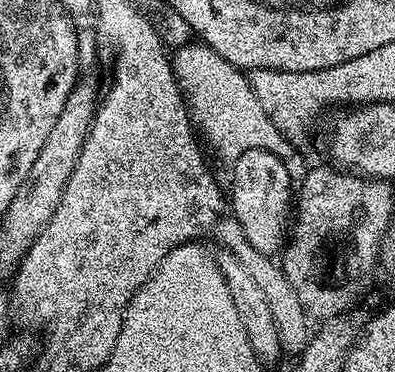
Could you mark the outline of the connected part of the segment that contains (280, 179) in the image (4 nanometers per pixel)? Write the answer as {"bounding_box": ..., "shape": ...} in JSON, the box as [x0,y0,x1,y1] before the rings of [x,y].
{"bounding_box":[231,148,294,256],"shape":[[[259,148],[245,151],[232,167],[231,208],[244,229],[248,242],[265,256],[277,255],[288,238],[292,212],[292,189],[294,181],[282,162],[283,157]]]}

